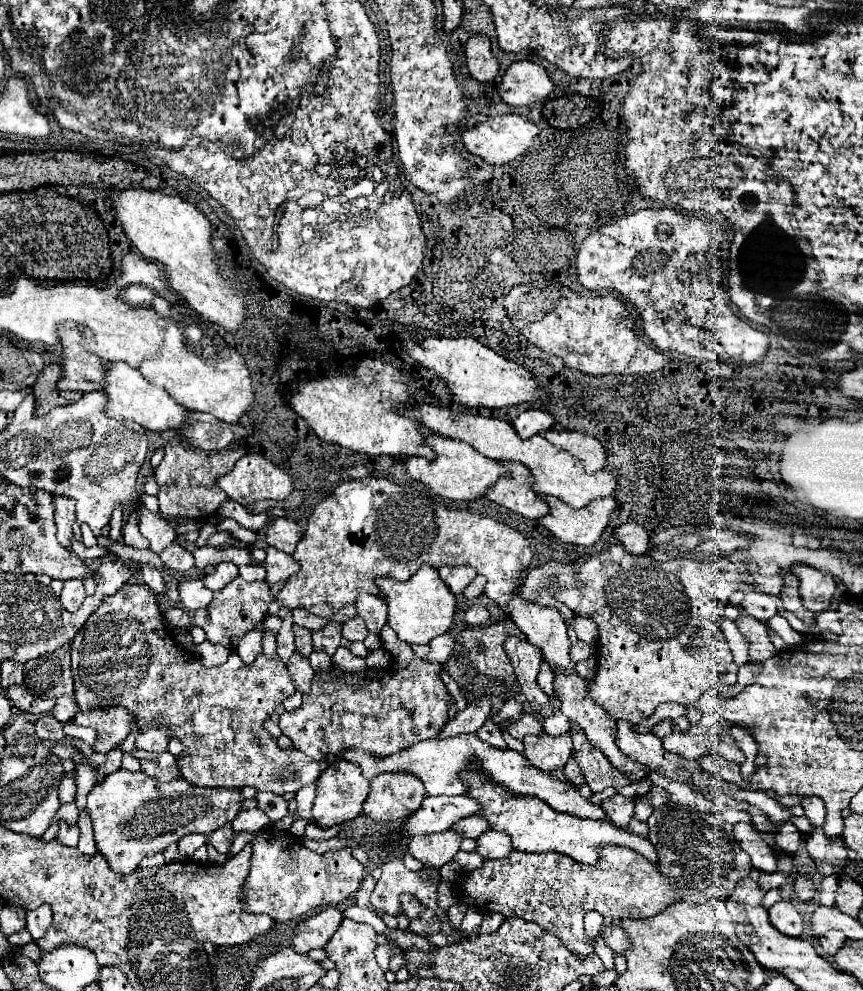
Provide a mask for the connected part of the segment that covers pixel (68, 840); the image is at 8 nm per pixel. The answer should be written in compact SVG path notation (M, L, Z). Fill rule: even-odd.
M59 823L57 839L67 847L75 847L77 841L79 841L79 827L77 825L67 825L67 823Z

